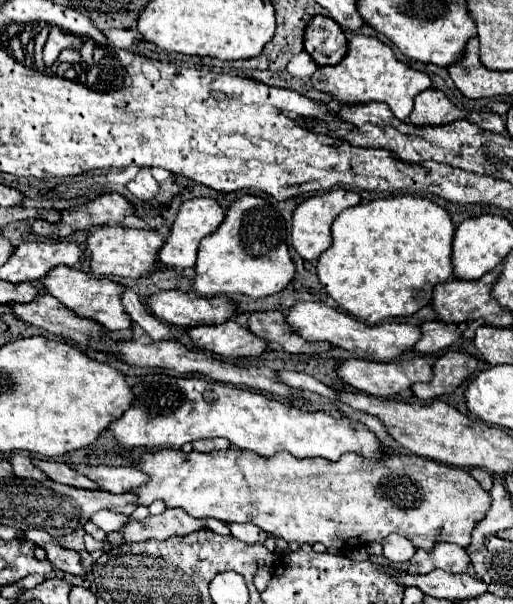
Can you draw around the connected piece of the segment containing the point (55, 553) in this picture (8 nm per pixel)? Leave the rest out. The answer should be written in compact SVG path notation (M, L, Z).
M54 542L48 544L40 544L40 548L46 550L48 560L52 562L54 568L64 570L68 574L78 574L78 576L86 576L86 572L82 570L82 562L78 558L78 554L74 554L74 550L66 550Z

